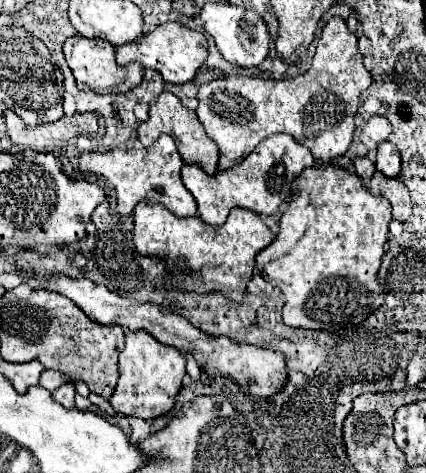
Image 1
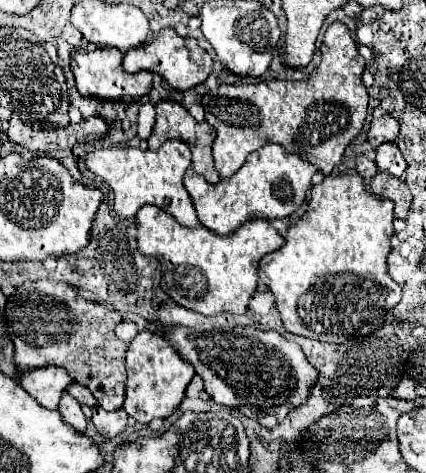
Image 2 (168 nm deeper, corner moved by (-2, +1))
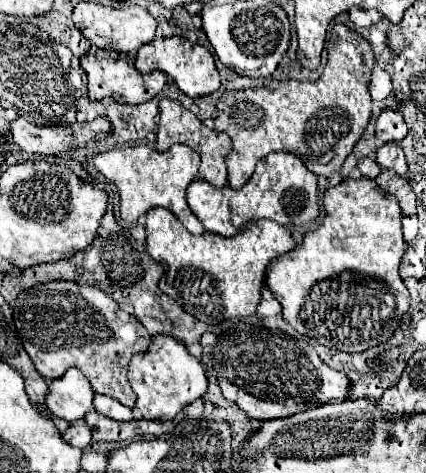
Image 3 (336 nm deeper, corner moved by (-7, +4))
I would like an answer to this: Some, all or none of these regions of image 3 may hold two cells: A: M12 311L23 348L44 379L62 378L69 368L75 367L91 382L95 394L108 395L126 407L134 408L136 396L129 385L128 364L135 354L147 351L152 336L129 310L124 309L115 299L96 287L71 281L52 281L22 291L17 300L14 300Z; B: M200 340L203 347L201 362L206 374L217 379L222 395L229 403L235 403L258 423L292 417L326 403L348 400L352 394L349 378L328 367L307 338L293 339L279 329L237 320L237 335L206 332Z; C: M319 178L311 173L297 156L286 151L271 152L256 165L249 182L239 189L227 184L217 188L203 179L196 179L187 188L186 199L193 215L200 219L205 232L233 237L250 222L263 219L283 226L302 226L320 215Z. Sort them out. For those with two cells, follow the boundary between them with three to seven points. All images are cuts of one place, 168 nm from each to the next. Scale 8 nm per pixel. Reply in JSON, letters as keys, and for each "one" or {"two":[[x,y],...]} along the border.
{"A":"one","B":"one","C":"one"}

